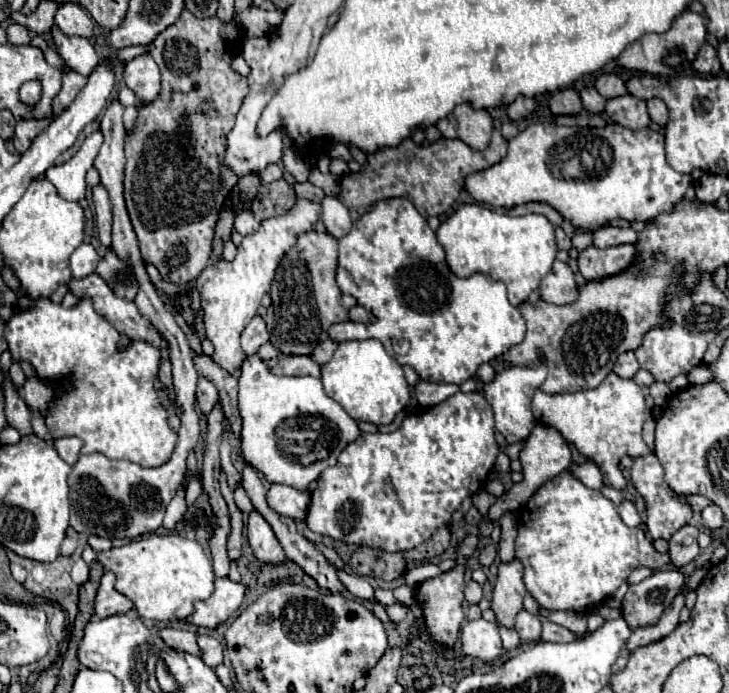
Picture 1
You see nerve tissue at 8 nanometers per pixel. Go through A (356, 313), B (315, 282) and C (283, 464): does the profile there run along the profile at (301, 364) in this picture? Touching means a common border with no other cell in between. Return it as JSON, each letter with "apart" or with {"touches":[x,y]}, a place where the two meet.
{"A":"apart","B":{"touches":[295,355]},"C":{"touches":[292,375]}}

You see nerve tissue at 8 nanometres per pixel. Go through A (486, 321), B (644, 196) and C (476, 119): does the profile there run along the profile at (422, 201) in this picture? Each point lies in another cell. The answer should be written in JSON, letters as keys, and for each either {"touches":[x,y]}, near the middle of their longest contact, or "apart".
{"A":{"touches":[398,197]},"B":{"touches":[487,167]},"C":{"touches":[468,144]}}

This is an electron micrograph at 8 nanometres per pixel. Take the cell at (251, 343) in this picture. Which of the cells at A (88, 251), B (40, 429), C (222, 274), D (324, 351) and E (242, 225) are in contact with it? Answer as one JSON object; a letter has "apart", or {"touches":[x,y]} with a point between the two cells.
{"A":"apart","B":"apart","C":{"touches":[240,336]},"D":"apart","E":"apart"}

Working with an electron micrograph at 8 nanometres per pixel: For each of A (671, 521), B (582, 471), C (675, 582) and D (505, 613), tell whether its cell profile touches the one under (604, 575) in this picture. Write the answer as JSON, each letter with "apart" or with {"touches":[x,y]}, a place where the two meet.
{"A":{"touches":[646,533]},"B":{"touches":[582,481]},"C":{"touches":[662,568]},"D":{"touches":[522,573]}}

